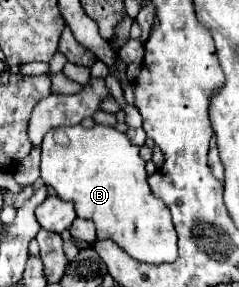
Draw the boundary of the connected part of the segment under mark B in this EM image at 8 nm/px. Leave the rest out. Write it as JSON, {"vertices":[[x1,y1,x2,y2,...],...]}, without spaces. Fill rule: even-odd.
{"vertices":[[111,125,83,127,55,127,49,129,41,147,41,179,55,189,55,193,67,201,71,199,77,217,91,219,97,227,97,239,111,239,131,257,143,263,171,263,177,259,177,235,171,221,171,213,163,201,151,195,147,185,145,161,139,157,139,147,133,147,123,131]]}

